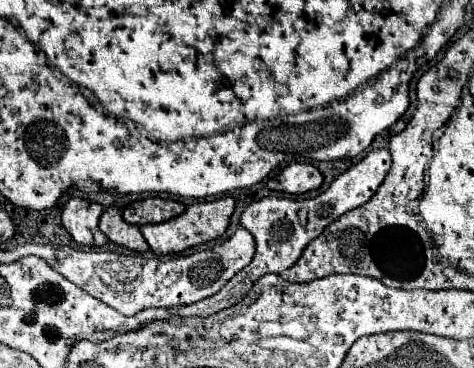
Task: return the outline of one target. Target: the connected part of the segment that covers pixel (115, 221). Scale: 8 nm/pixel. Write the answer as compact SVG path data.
M115 207L105 209L105 213L101 215L99 229L101 229L103 235L109 237L109 241L113 241L121 247L127 247L127 249L139 251L139 253L145 253L149 249L149 245L145 243L139 227L125 223L123 217L121 217L121 211L115 209Z

